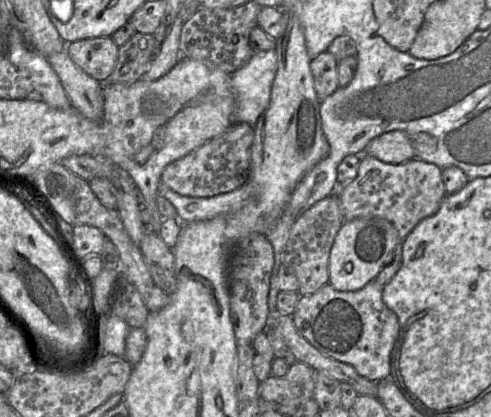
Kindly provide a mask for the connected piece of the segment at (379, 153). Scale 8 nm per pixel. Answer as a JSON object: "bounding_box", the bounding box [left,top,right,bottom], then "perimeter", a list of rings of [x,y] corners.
{"bounding_box":[363,130,415,164],"perimeter":[[[393,130],[373,138],[363,151],[383,162],[400,164],[415,158],[408,134]]]}

